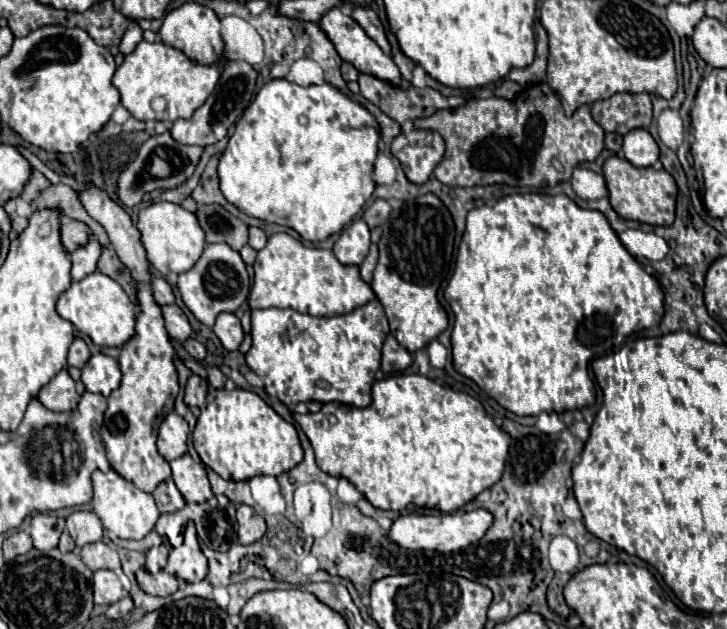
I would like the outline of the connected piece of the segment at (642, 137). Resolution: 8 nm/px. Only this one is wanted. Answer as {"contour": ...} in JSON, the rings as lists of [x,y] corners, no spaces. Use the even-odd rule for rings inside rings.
{"contour":[[[631,130],[625,134],[623,154],[633,166],[653,166],[659,160],[659,146],[647,130]]]}

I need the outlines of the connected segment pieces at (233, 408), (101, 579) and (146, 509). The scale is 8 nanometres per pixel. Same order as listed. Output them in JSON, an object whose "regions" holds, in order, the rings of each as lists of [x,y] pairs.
{"regions":[[[[223,388],[223,390],[211,390],[207,408],[201,412],[201,416],[199,416],[199,420],[197,420],[197,426],[195,426],[195,430],[193,430],[193,446],[195,446],[195,450],[197,450],[197,454],[199,454],[199,458],[203,460],[203,464],[205,464],[207,468],[211,468],[213,472],[217,472],[217,474],[219,474],[221,478],[225,478],[225,480],[249,480],[249,478],[253,478],[253,476],[257,476],[257,474],[279,476],[279,474],[295,468],[295,466],[303,460],[303,448],[301,448],[301,442],[299,442],[299,436],[297,436],[295,426],[289,424],[287,420],[283,420],[283,418],[281,418],[265,400],[261,400],[255,392],[243,390],[243,388],[235,388],[233,392],[229,392],[229,390],[225,390],[225,388]]],[[[97,570],[93,576],[93,592],[95,604],[113,604],[129,594],[129,578],[125,574],[117,574],[113,570]]],[[[97,470],[93,472],[93,500],[91,500],[93,512],[99,516],[99,520],[103,522],[105,530],[113,532],[119,538],[127,538],[127,540],[141,540],[145,538],[157,518],[159,518],[159,510],[155,506],[155,500],[151,494],[135,488],[131,482],[127,482],[125,478],[121,478],[115,470],[109,470],[107,474]]]]}

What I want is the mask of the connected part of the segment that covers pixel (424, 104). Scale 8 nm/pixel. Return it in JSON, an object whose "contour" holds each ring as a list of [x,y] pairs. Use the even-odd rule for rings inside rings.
{"contour":[[[359,74],[359,86],[363,98],[373,102],[377,108],[381,108],[387,116],[391,116],[399,124],[403,124],[409,118],[411,120],[425,118],[431,116],[435,110],[457,108],[467,102],[467,96],[447,98],[433,88],[423,88],[423,90],[415,90],[411,86],[393,88],[369,74]]]}

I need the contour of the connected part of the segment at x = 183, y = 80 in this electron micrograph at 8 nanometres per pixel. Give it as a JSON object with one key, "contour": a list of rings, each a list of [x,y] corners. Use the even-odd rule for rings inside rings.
{"contour":[[[141,40],[137,48],[125,56],[123,64],[115,70],[111,84],[121,94],[121,104],[129,110],[129,114],[137,120],[163,120],[175,122],[177,118],[189,118],[213,92],[219,82],[221,70],[225,62],[219,60],[213,66],[201,66],[189,60],[181,50],[171,48],[163,42],[145,42]],[[153,98],[165,98],[165,112],[155,112],[151,108]]]}

